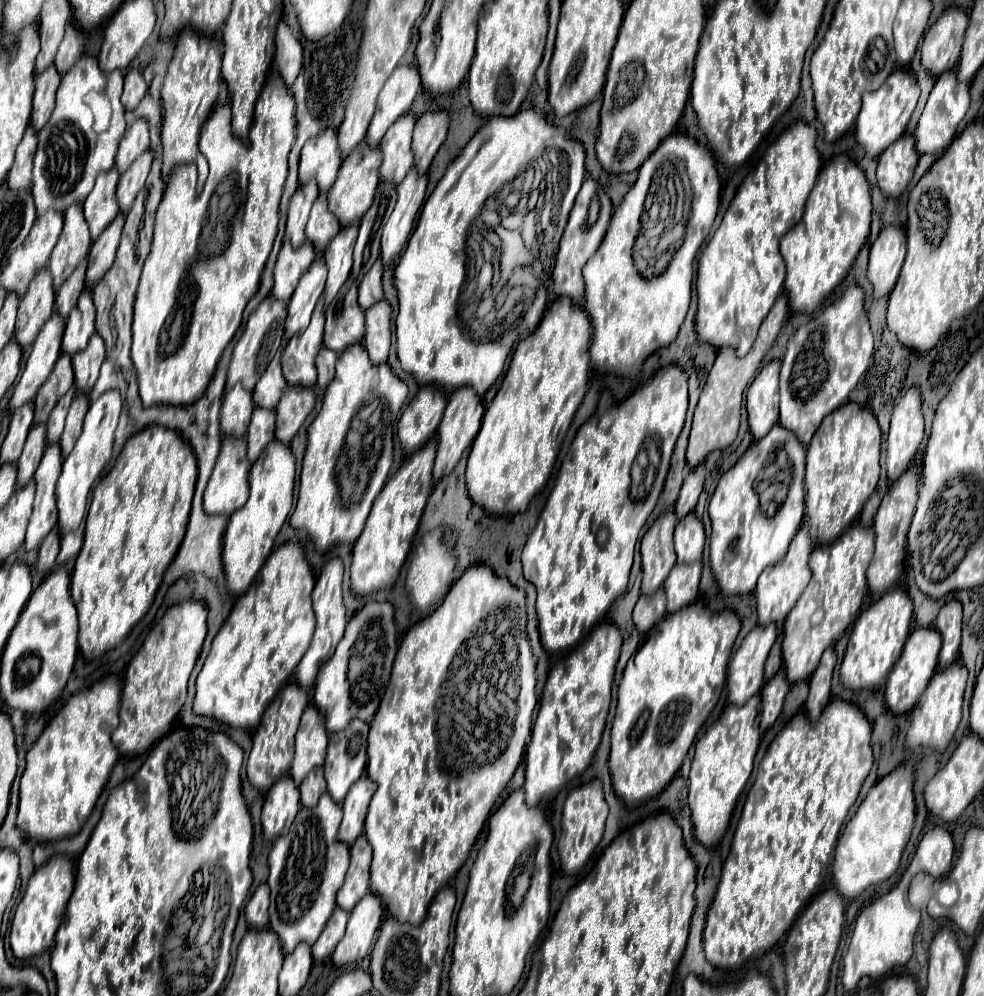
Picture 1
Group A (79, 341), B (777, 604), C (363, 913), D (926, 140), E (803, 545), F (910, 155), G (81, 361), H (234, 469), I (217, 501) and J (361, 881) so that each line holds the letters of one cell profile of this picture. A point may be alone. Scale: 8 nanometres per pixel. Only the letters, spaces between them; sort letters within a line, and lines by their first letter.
A
B E
C
D
F
G
H I
J

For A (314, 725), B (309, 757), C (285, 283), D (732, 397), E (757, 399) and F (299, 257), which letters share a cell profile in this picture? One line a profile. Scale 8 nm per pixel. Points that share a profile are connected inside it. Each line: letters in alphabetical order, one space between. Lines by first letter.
A B
C F
D
E

